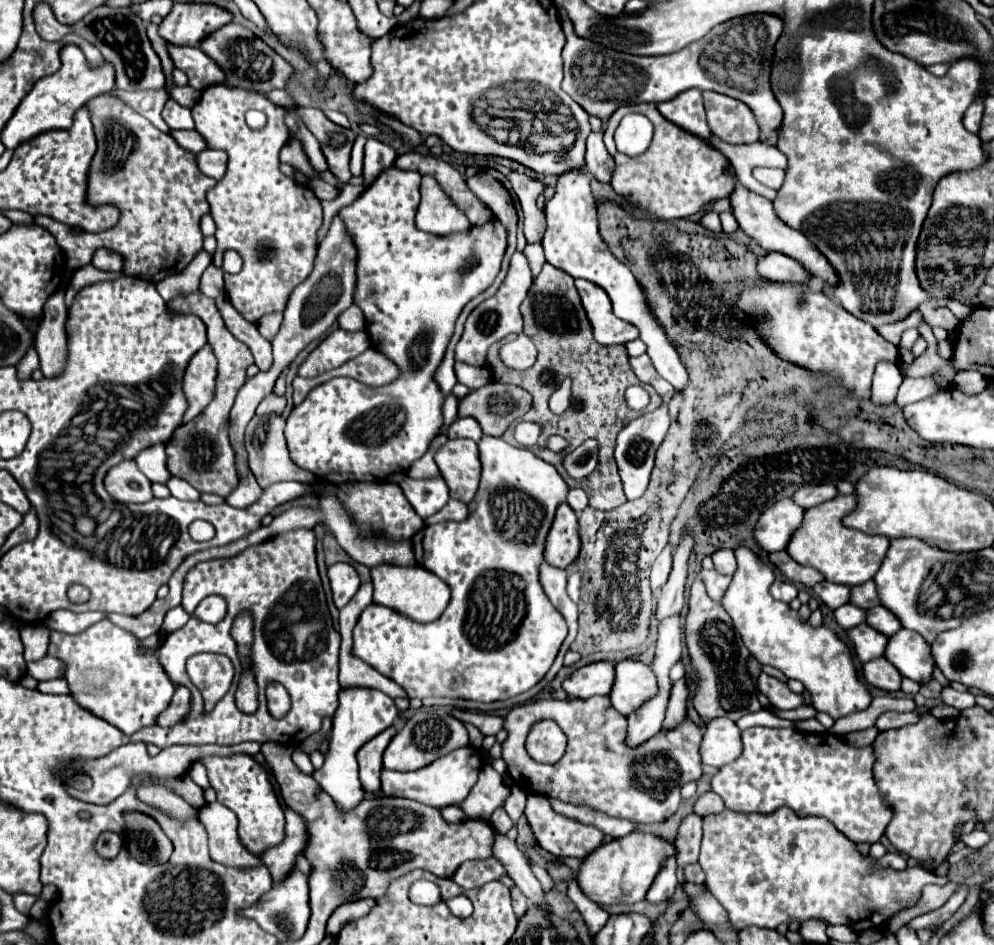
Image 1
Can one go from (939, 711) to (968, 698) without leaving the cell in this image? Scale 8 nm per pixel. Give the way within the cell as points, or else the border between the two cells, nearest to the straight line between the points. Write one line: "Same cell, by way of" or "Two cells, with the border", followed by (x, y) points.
Two cells, with the border (943, 702), (946, 705), (955, 707), (959, 710)

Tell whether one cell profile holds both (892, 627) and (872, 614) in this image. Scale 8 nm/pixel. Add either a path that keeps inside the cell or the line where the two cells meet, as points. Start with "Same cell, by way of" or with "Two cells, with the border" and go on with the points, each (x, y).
Same cell, by way of (883, 618)

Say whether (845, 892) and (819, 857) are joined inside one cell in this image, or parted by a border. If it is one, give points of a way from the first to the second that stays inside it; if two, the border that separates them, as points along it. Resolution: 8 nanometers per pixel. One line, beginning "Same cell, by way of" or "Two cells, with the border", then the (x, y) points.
Same cell, by way of (829, 878)

